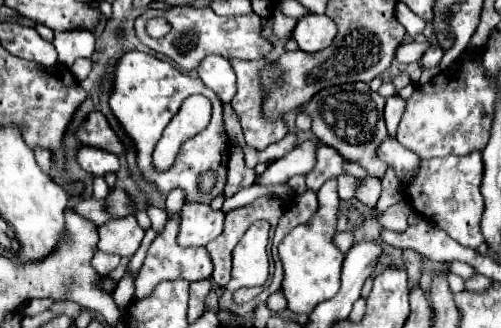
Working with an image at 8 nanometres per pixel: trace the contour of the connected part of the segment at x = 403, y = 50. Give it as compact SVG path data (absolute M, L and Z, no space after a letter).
M410 42L410 44L402 44L396 50L396 60L400 64L410 64L410 62L418 62L422 52L426 52L430 48L430 42Z

